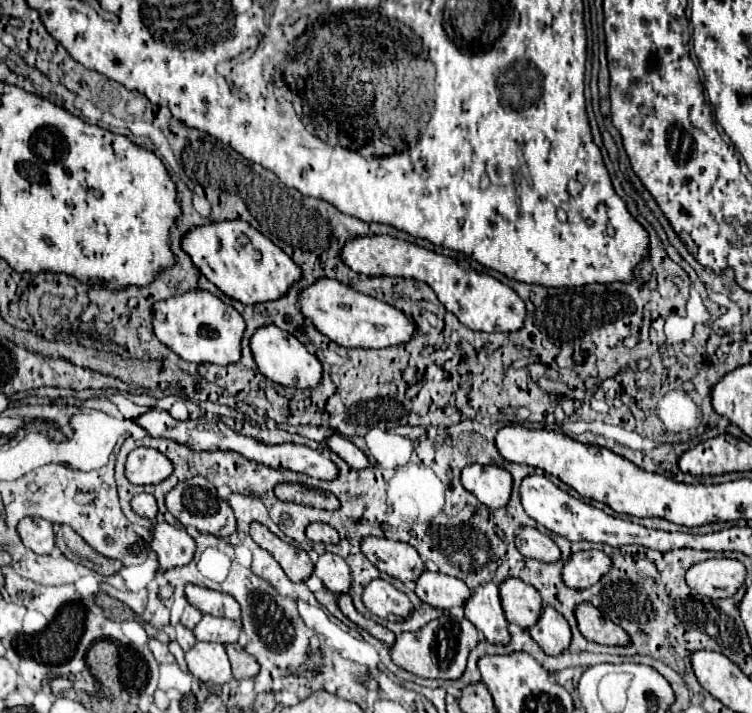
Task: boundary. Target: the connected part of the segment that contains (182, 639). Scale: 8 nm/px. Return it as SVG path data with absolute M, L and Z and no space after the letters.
M177 624L175 626L175 640L179 642L179 646L183 648L183 652L187 652L187 650L191 650L193 646L195 646L195 636L193 636L193 632L189 630L189 628L185 628L183 624Z

